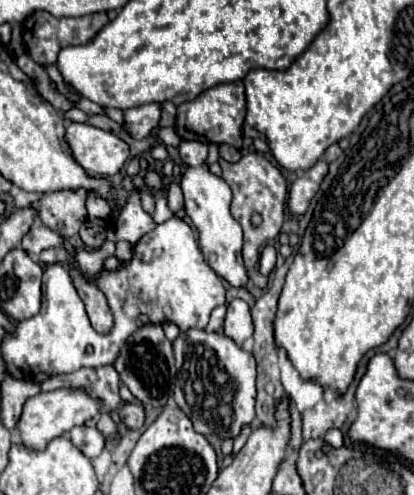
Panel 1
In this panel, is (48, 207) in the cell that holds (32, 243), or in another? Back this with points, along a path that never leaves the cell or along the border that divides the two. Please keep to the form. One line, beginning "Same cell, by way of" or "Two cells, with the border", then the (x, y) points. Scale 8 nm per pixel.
Two cells, with the border (38, 221), (47, 225), (50, 229), (61, 233), (65, 240)

